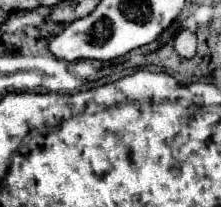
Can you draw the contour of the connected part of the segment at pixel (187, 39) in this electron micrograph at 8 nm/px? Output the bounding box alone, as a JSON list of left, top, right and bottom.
[174,30,196,58]

